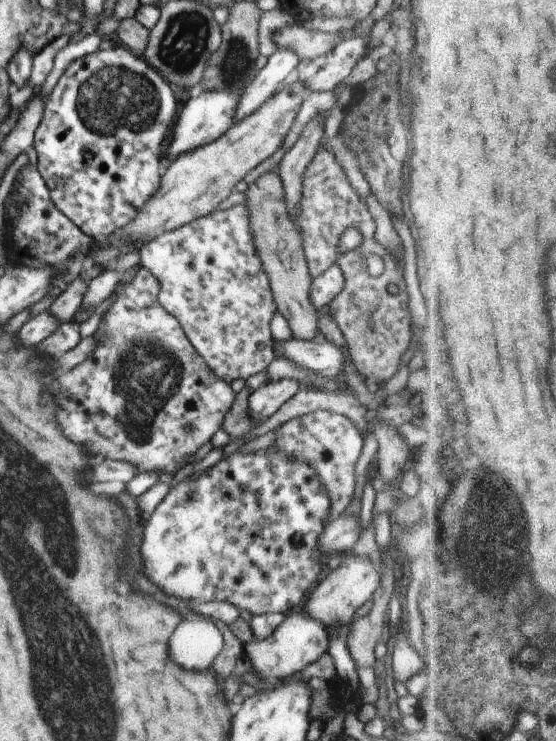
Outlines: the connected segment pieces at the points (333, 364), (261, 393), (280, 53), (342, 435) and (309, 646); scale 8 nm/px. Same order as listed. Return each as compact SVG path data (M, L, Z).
M292 336L284 342L274 342L273 351L278 359L288 359L295 366L307 371L328 372L335 376L341 372L345 355L334 344L319 344L312 340L297 339Z
M274 379L251 393L248 399L249 415L256 426L275 415L281 406L302 388L292 379Z
M277 48L268 58L266 66L258 71L256 78L239 96L233 125L256 112L265 101L268 101L280 86L280 82L284 82L290 74L294 74L299 62L300 59L291 50Z
M316 411L285 422L275 429L276 440L269 447L272 453L282 453L287 459L308 463L318 475L329 496L330 506L326 521L340 517L353 499L356 486L356 461L362 452L367 431L360 431L345 416L338 413Z
M294 610L283 620L283 623L266 640L253 641L244 645L244 652L249 657L252 664L252 674L259 675L260 679L279 678L284 679L288 676L299 674L308 666L316 662L329 649L328 630L321 622L308 617L305 612Z

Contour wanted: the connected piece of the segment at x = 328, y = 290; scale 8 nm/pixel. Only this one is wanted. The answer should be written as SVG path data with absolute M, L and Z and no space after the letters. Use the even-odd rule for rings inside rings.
M335 265L311 281L309 297L316 312L327 311L332 299L338 296L344 283L342 269Z

